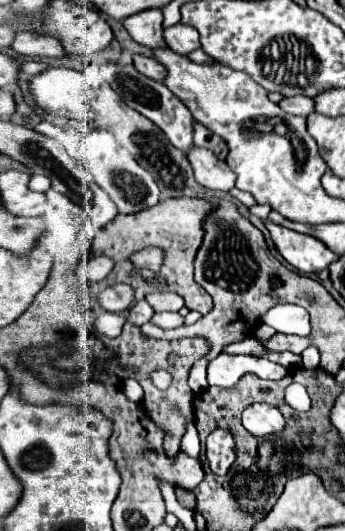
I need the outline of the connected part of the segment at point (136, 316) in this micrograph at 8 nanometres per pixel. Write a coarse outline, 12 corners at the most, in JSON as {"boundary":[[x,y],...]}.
{"boundary":[[138,300],[128,308],[128,320],[142,326],[154,314],[146,300]]}

